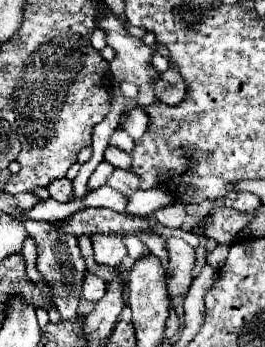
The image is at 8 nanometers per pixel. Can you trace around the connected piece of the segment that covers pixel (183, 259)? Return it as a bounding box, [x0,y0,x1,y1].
[165,238,195,298]

